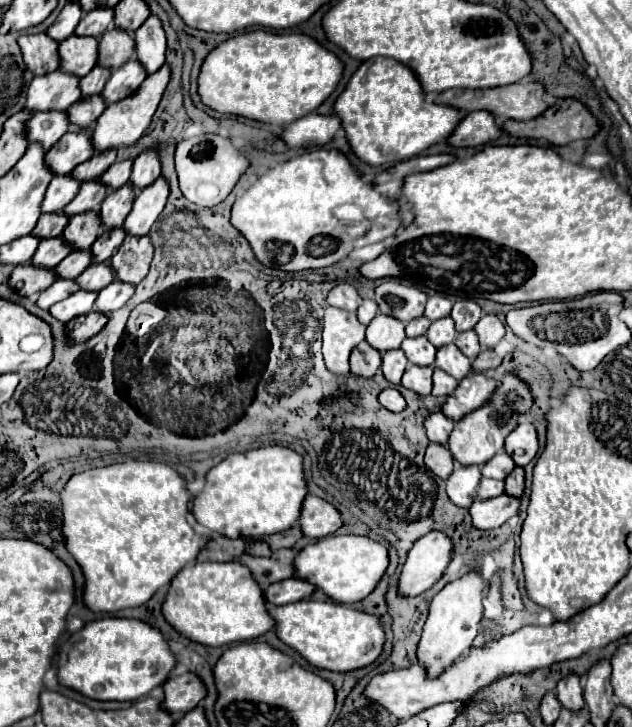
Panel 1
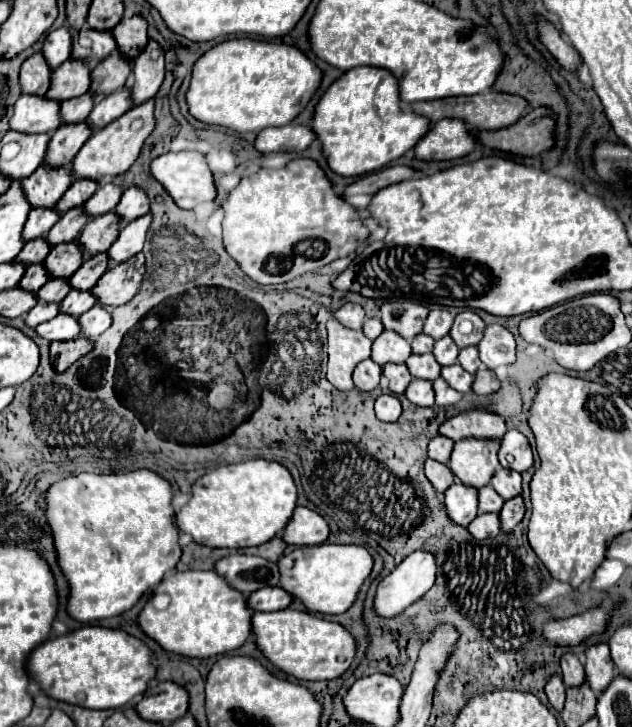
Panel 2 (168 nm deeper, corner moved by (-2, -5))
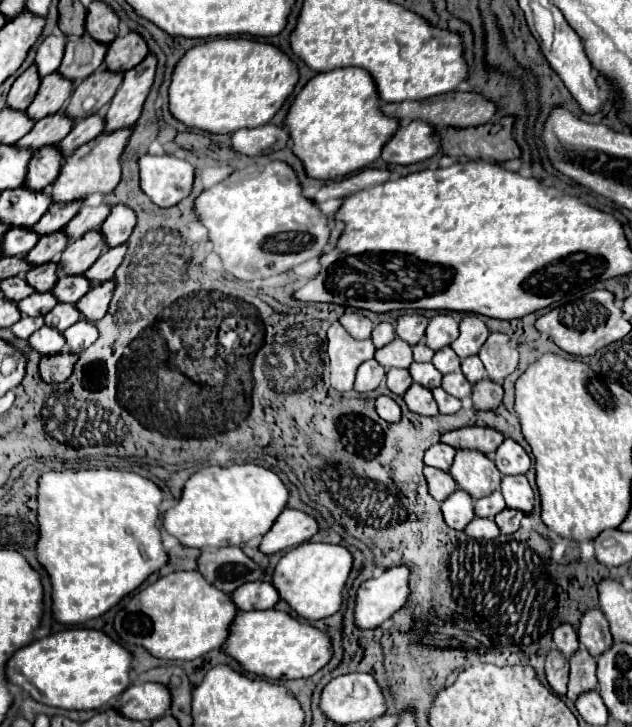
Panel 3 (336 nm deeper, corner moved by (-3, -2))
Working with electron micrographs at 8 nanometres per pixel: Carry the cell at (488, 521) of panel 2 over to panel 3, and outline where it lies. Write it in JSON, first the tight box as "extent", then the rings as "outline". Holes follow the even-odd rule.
{"extent":[464,518,500,540],"outline":[[[474,518],[474,520],[468,524],[468,528],[464,530],[464,534],[470,536],[470,538],[476,538],[476,540],[480,540],[480,536],[482,536],[484,540],[492,540],[492,538],[496,538],[496,536],[500,534],[500,530],[498,530],[498,526],[496,526],[494,520]]]}

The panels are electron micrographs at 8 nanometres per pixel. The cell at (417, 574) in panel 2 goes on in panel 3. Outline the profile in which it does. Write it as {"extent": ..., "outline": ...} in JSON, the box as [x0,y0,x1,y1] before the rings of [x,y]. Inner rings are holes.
{"extent":[354,566,408,630],"outline":[[[396,566],[366,580],[356,590],[354,624],[358,630],[372,630],[386,622],[408,598],[408,568]]]}

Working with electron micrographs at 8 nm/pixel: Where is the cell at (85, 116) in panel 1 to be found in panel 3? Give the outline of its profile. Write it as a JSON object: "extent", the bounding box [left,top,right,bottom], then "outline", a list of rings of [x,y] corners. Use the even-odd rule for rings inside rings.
{"extent":[24,146,62,192],"outline":[[[56,146],[42,148],[36,154],[32,154],[32,160],[28,164],[28,176],[24,180],[24,188],[32,188],[32,192],[46,190],[58,176],[62,166],[62,156]]]}

